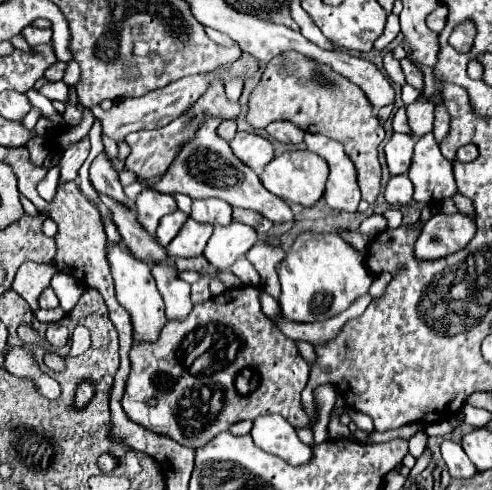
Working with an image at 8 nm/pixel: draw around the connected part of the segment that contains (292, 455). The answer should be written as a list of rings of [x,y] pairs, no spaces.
[[[279,414],[255,419],[251,437],[265,453],[276,455],[293,466],[306,464],[313,456],[312,448],[299,439],[295,428]]]

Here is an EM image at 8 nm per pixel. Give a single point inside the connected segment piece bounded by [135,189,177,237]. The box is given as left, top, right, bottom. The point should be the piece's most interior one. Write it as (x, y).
(151, 205)

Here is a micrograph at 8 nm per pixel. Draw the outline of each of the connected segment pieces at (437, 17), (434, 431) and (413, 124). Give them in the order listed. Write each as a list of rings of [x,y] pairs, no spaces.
[[[445,5],[437,7],[437,9],[427,17],[427,27],[429,27],[431,31],[435,31],[435,33],[443,31],[445,23],[447,23],[447,7],[445,7]]]
[[[442,421],[437,423],[428,424],[425,428],[425,432],[429,436],[444,436],[454,429],[451,427],[448,421]]]
[[[417,101],[407,105],[407,117],[409,127],[417,137],[427,135],[427,131],[433,131],[433,103],[429,101]]]

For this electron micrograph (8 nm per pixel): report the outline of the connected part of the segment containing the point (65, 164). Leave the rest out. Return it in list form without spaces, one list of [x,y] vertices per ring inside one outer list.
[[[87,137],[67,147],[67,151],[63,153],[61,163],[59,163],[61,165],[61,183],[65,179],[67,181],[77,179],[77,173],[79,173],[83,161],[87,159],[87,155],[89,155],[89,139]]]

